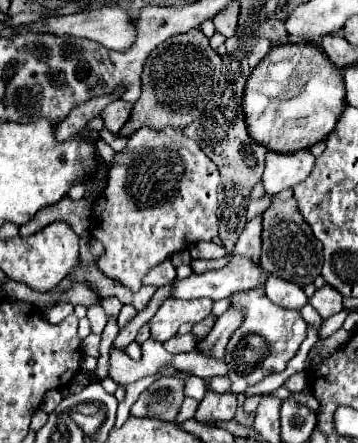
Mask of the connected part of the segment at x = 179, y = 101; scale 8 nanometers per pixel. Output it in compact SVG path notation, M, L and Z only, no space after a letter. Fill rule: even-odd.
M199 30L173 36L159 44L147 58L143 68L141 96L133 104L131 120L121 128L121 136L131 136L141 126L153 126L157 130L173 126L183 130L189 126L205 108L209 88L217 84L221 74L221 56L209 46L209 38Z

